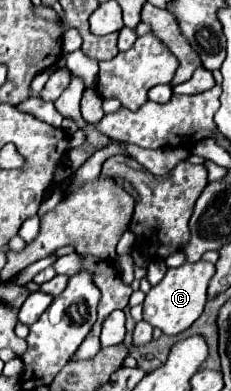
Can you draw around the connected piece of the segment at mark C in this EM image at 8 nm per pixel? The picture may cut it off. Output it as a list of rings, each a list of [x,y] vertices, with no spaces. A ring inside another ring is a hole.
[[[207,261],[183,263],[177,269],[169,269],[159,285],[151,287],[143,301],[143,319],[153,327],[161,329],[165,335],[179,335],[189,329],[193,321],[201,315],[207,301],[207,285],[215,273],[215,265]]]

